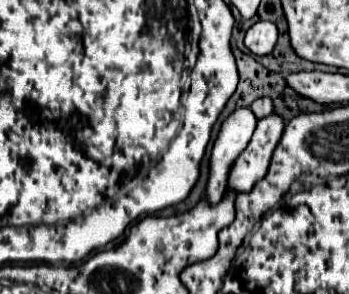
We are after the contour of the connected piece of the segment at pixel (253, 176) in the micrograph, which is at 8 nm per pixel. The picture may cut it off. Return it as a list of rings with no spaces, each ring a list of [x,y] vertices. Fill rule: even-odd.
[[[277,113],[259,119],[249,147],[233,163],[229,175],[229,189],[235,189],[237,193],[245,193],[251,191],[251,187],[265,177],[271,155],[281,139],[283,129],[285,129],[285,119]]]

